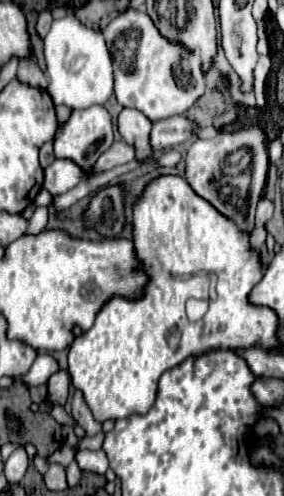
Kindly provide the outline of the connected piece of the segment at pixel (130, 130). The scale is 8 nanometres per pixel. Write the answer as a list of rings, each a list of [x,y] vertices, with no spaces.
[[[125,107],[117,117],[117,131],[129,145],[135,147],[137,159],[145,159],[151,155],[149,147],[151,121],[139,109]]]

